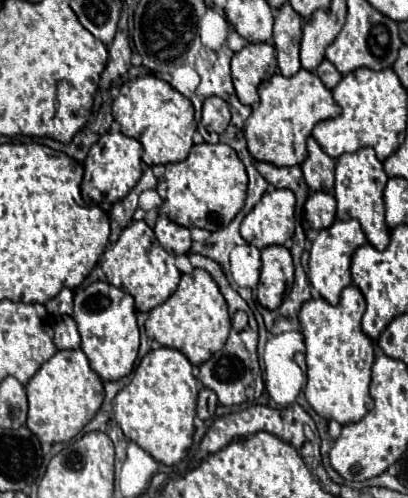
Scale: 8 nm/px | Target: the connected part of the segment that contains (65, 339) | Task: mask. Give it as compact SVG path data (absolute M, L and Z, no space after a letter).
M71 316L61 317L53 327L53 341L57 349L79 349L79 333Z

